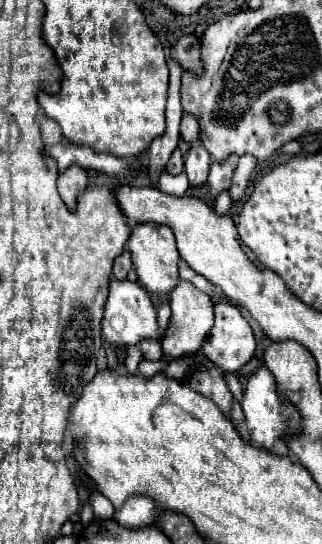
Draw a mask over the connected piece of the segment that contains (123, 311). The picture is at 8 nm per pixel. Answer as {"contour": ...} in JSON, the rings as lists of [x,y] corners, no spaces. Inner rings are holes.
{"contour":[[[110,280],[110,292],[104,306],[104,318],[102,318],[102,338],[108,346],[134,346],[138,340],[144,338],[162,338],[164,334],[158,330],[156,324],[156,308],[150,302],[148,292],[130,280]]]}

